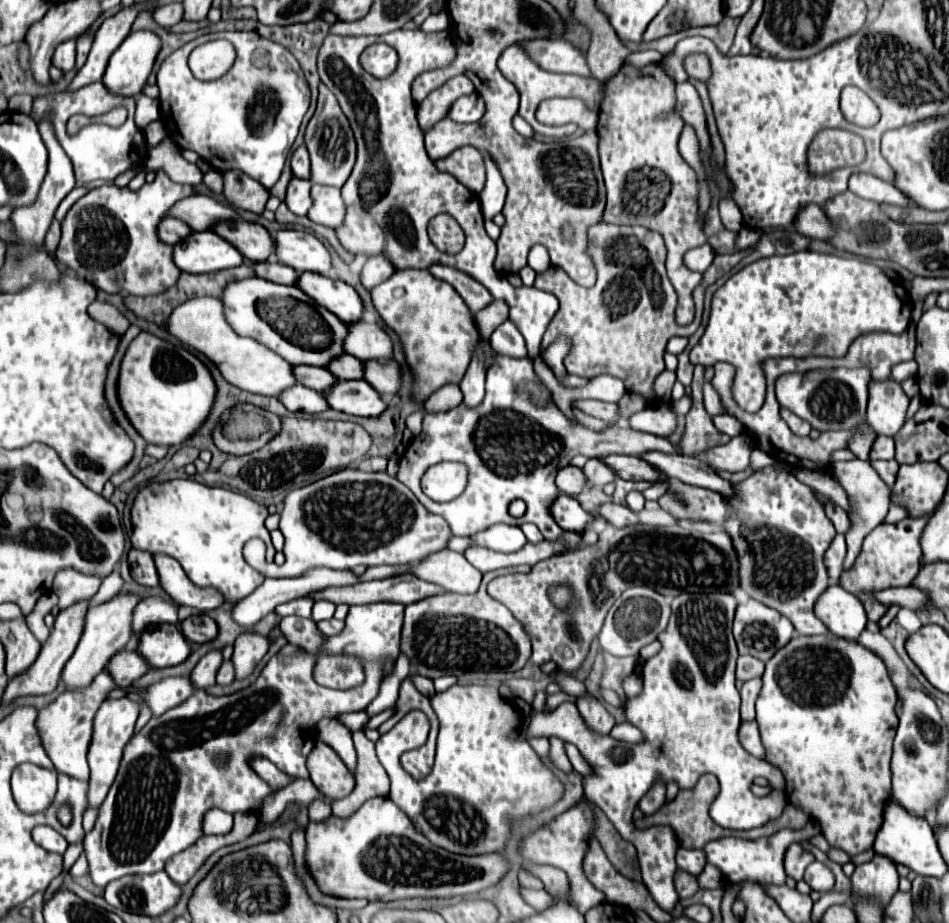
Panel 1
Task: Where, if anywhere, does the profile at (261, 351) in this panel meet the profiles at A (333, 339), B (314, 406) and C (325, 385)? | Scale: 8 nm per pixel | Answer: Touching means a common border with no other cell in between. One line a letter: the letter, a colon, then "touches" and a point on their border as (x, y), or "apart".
A: touches (253, 337)
B: touches (287, 388)
C: touches (295, 375)

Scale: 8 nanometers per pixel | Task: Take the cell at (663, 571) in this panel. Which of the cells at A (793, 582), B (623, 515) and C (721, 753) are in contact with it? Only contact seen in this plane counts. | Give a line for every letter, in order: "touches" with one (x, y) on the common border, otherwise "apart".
A: touches (737, 557)
B: touches (629, 525)
C: touches (704, 592)

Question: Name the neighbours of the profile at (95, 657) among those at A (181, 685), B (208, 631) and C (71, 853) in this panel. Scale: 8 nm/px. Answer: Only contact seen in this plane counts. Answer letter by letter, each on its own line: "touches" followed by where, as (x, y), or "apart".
A: apart
B: apart
C: apart

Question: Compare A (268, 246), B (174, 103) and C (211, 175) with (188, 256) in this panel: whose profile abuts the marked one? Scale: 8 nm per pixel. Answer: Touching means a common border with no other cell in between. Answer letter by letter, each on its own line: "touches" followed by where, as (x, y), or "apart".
A: touches (230, 243)
B: apart
C: apart

